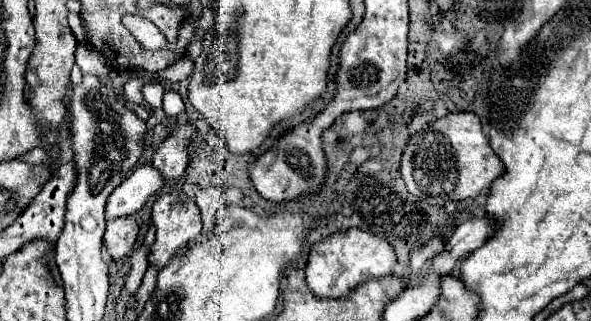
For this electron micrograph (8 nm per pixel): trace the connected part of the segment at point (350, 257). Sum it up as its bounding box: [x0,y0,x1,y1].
[305,229,397,297]

